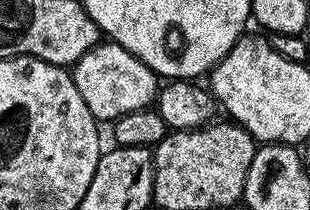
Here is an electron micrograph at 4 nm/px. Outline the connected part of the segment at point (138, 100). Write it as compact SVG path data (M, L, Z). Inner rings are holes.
M108 40L87 51L71 73L78 93L99 122L114 122L127 113L144 111L154 103L159 91L159 77L152 68L120 44Z

